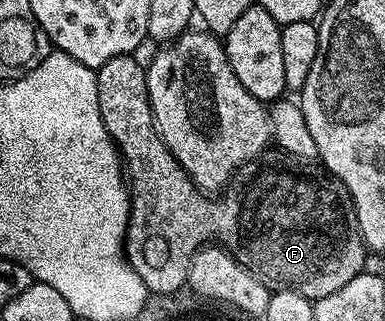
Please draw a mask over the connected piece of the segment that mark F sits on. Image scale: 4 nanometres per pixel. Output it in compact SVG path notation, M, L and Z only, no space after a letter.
M134 55L112 57L112 61L97 68L96 74L100 117L104 121L104 129L118 146L130 192L130 220L124 244L126 259L140 281L144 281L147 292L168 295L181 292L188 283L190 258L214 240L271 292L295 291L311 301L336 293L336 289L348 285L352 277L364 270L368 252L356 225L354 206L350 204L345 187L337 182L321 183L318 179L305 179L302 175L270 167L267 171L239 170L217 197L199 191L158 136L148 101L146 68L136 60Z

